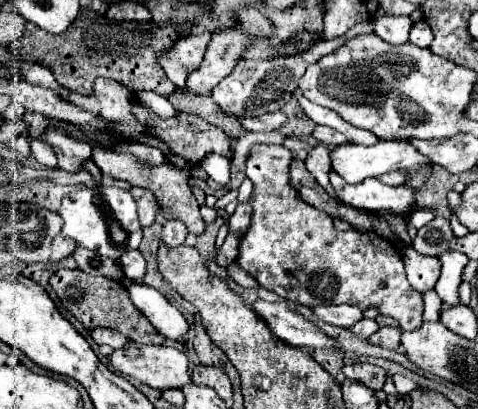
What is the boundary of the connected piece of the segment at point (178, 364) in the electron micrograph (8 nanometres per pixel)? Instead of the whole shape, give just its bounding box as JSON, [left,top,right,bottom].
[109,343,189,391]

